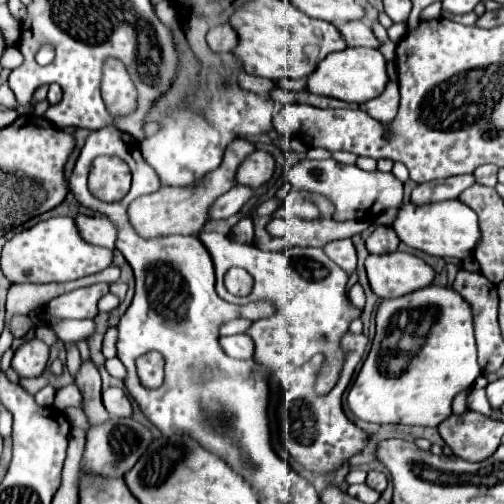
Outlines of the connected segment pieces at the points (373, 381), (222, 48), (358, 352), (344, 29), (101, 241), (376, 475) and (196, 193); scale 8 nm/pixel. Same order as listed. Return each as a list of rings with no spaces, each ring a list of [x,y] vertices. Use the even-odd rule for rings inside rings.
[[[430,284],[412,294],[382,300],[376,314],[376,338],[348,392],[348,406],[358,418],[368,422],[438,426],[440,420],[446,420],[452,414],[452,398],[460,390],[470,388],[476,376],[480,376],[480,366],[476,360],[470,306],[456,290]],[[402,310],[420,312],[420,318],[412,330],[414,338],[404,342],[398,340],[398,344],[392,346],[388,344],[390,322]],[[400,350],[402,354],[406,352],[406,358],[398,358]]]
[[[218,24],[208,30],[206,42],[214,52],[230,52],[236,46],[236,32],[230,24]]]
[[[346,332],[342,336],[344,364],[340,370],[340,378],[338,378],[336,386],[324,396],[318,396],[314,390],[320,366],[324,362],[322,354],[312,356],[310,362],[306,362],[302,368],[296,368],[286,382],[284,380],[280,382],[284,396],[280,396],[280,402],[274,404],[276,412],[270,416],[272,430],[282,440],[282,444],[288,448],[290,456],[312,472],[334,472],[344,462],[348,462],[348,458],[362,452],[370,440],[368,434],[362,428],[358,428],[356,424],[352,424],[342,410],[342,394],[348,388],[352,374],[364,356],[366,344],[368,344],[368,338],[364,334]]]
[[[350,20],[338,26],[344,42],[348,46],[368,46],[368,48],[378,48],[380,42],[376,40],[376,36],[372,34],[370,26],[362,20]]]
[[[76,216],[76,228],[80,228],[80,236],[88,240],[88,244],[104,246],[114,250],[116,240],[116,228],[114,224],[104,216]]]
[[[368,472],[368,478],[366,478],[366,484],[370,486],[370,488],[374,488],[376,492],[384,492],[384,488],[386,488],[386,476],[382,474],[382,472]]]
[[[236,138],[236,140],[232,140],[232,144],[228,144],[220,168],[210,172],[202,184],[190,186],[190,188],[162,186],[160,190],[156,190],[156,194],[136,198],[128,206],[128,220],[134,228],[134,232],[142,238],[160,238],[160,236],[174,236],[174,234],[198,234],[200,228],[204,226],[204,222],[208,220],[208,210],[210,210],[212,202],[218,196],[222,196],[224,192],[228,192],[232,186],[236,186],[236,180],[234,180],[236,168],[242,164],[242,160],[250,152],[254,152],[254,146],[248,140]]]

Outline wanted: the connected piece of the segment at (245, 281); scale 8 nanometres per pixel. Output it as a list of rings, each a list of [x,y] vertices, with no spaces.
[[[230,268],[224,280],[228,292],[236,296],[248,296],[248,292],[252,292],[252,276],[248,276],[248,272],[242,268]]]

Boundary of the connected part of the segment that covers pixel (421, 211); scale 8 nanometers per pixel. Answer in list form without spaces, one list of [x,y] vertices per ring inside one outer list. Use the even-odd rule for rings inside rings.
[[[446,200],[446,202],[436,202],[436,204],[426,204],[426,206],[414,206],[406,204],[400,208],[398,218],[392,226],[398,234],[398,238],[416,250],[422,250],[430,256],[438,258],[466,258],[474,252],[480,240],[480,228],[478,228],[478,218],[472,208],[462,204],[460,200]]]

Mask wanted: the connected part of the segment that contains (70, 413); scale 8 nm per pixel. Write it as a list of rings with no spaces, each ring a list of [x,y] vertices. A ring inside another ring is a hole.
[[[66,408],[66,410],[64,410],[64,414],[68,416],[68,420],[70,420],[70,424],[72,424],[74,428],[84,428],[84,430],[88,430],[88,428],[90,428],[88,418],[84,416],[84,412],[82,412],[80,408]]]

